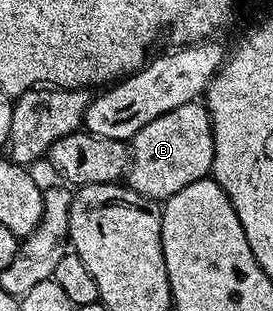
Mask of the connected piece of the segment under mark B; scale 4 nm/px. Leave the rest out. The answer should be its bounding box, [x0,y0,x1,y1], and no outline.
[127,102,213,201]

